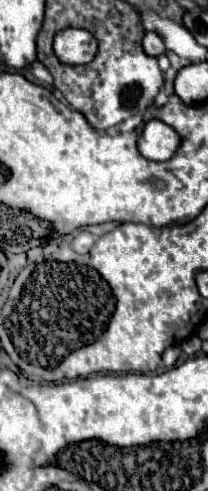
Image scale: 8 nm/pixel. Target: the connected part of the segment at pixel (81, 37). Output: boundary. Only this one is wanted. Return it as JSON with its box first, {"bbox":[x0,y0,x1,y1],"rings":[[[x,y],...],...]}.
{"bbox":[53,28,97,64],"rings":[[[66,28],[55,35],[53,50],[63,64],[89,64],[97,54],[97,40],[87,30]]]}

